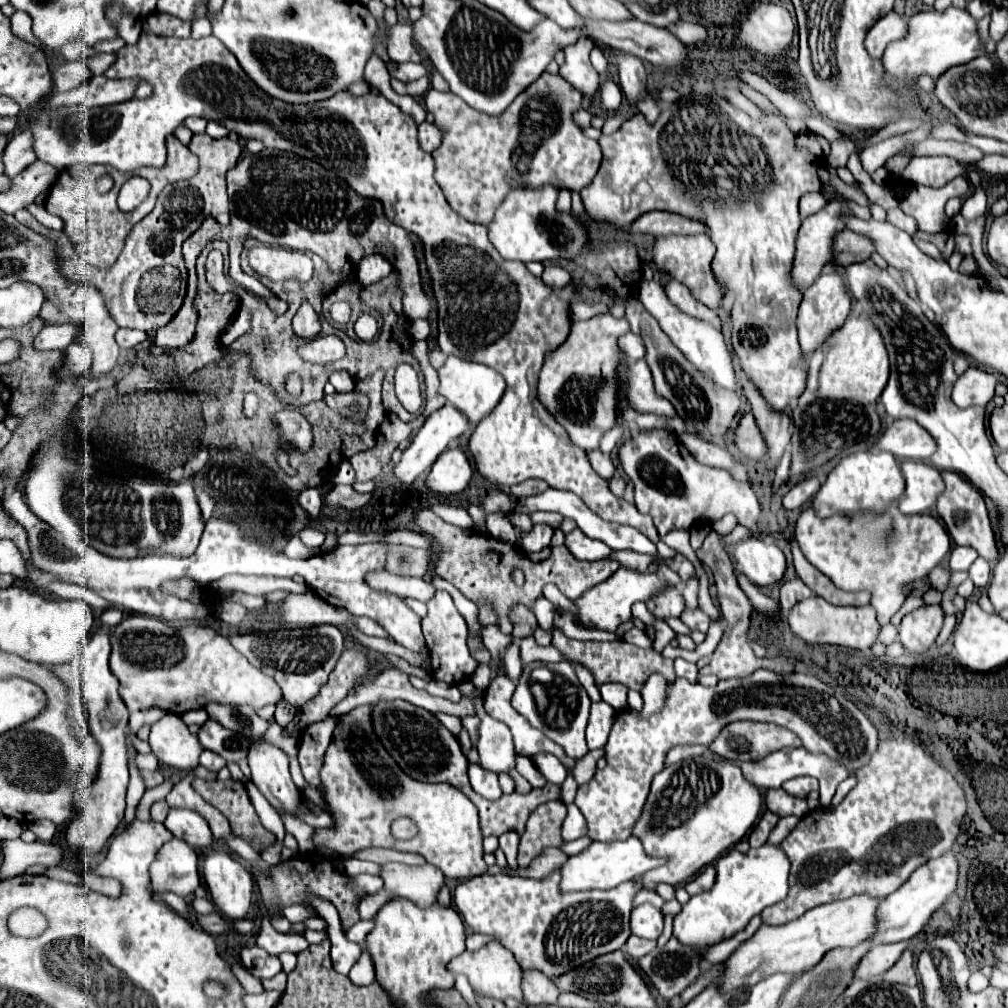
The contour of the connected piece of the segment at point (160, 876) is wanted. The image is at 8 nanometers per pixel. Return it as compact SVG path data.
M172 839L158 853L158 859L150 867L154 895L174 893L182 899L192 899L200 887L198 857L196 851L182 839Z

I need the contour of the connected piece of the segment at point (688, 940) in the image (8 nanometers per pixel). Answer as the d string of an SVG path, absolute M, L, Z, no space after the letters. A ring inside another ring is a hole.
M758 847L748 849L748 853L740 853L730 849L716 861L716 883L710 891L690 897L682 911L674 917L674 935L684 945L714 945L736 931L744 929L754 915L760 915L766 907L786 899L788 895L788 873L790 863L786 855L782 855L780 847Z

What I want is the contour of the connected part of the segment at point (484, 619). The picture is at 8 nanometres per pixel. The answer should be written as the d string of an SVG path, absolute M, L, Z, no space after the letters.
M488 605L486 607L478 607L478 621L480 621L480 629L486 627L486 625L498 625L498 617Z

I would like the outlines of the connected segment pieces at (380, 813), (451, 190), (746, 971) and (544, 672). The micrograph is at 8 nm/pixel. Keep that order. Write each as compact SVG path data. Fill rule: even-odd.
M374 705L356 707L336 723L332 747L328 747L320 771L336 827L315 829L315 847L324 845L338 851L342 857L366 847L418 853L428 863L434 863L448 879L468 879L486 873L488 865L482 859L482 831L474 803L448 783L422 783L408 777L382 747L372 725L372 709ZM398 817L408 817L416 823L416 837L410 841L392 837L390 827Z
M542 73L500 117L480 113L458 99L458 95L436 89L426 93L424 103L426 111L436 117L434 123L444 131L440 147L432 151L436 163L434 177L452 209L468 221L488 223L494 207L514 187L550 183L558 189L580 191L594 179L600 167L602 151L598 141L586 137L574 121L574 113L582 107L582 93L560 75Z
M862 893L844 901L832 901L814 907L794 923L778 927L762 925L754 933L754 937L742 943L726 961L726 973L722 977L722 983L726 983L726 987L740 987L742 983L758 983L758 979L774 973L800 973L820 963L830 949L856 947L860 943L872 941L878 933L878 907L878 897Z
M530 663L524 667L522 679L516 685L512 705L520 715L526 715L532 727L558 743L572 759L582 759L588 753L584 729L590 709L590 699L578 683L570 663Z

